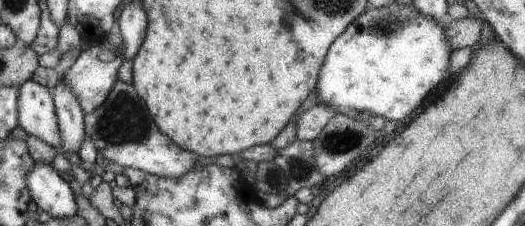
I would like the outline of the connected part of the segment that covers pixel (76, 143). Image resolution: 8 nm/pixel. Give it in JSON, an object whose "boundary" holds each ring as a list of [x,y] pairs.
{"boundary":[[[57,81],[52,88],[52,98],[56,111],[56,120],[61,138],[60,151],[64,154],[76,154],[85,137],[83,116],[85,112],[79,105],[77,96],[64,83]]]}

